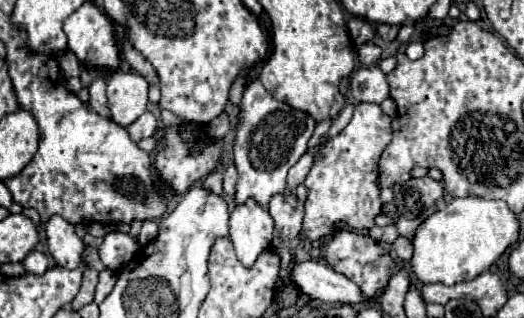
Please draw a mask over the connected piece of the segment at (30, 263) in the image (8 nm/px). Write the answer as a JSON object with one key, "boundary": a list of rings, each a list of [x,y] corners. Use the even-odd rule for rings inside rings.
{"boundary":[[[31,252],[22,263],[27,274],[35,274],[35,276],[45,274],[45,270],[49,268],[49,258],[43,252]]]}

